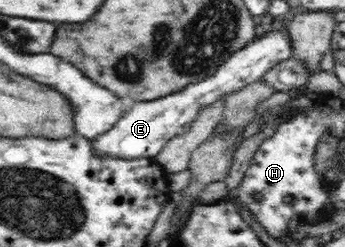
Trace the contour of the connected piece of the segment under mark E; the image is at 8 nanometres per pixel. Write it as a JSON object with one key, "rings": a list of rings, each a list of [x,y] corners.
{"rings":[[[285,29],[264,33],[249,42],[241,51],[237,51],[229,61],[225,61],[225,65],[221,65],[219,71],[215,71],[215,75],[210,75],[199,83],[186,85],[179,93],[171,93],[163,99],[137,103],[133,109],[131,107],[126,109],[125,115],[119,117],[109,131],[89,139],[93,154],[127,160],[145,157],[155,159],[172,137],[186,131],[185,127],[200,114],[200,111],[203,111],[203,108],[232,96],[250,83],[261,80],[269,69],[289,58],[291,58],[291,42],[287,39]]]}

